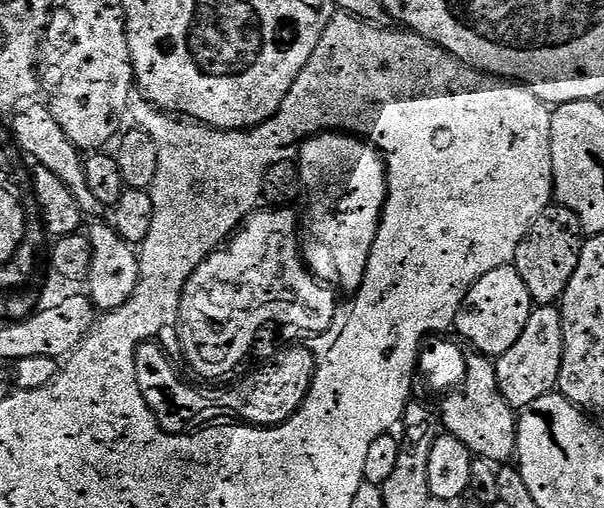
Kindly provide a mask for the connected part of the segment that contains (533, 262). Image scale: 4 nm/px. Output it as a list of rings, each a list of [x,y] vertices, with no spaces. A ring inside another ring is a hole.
[[[546,207],[531,222],[521,245],[517,245],[513,266],[517,269],[521,281],[525,281],[525,289],[529,289],[532,304],[541,307],[558,304],[569,285],[569,277],[573,277],[573,269],[577,269],[584,242],[581,221],[577,213],[567,207]]]

